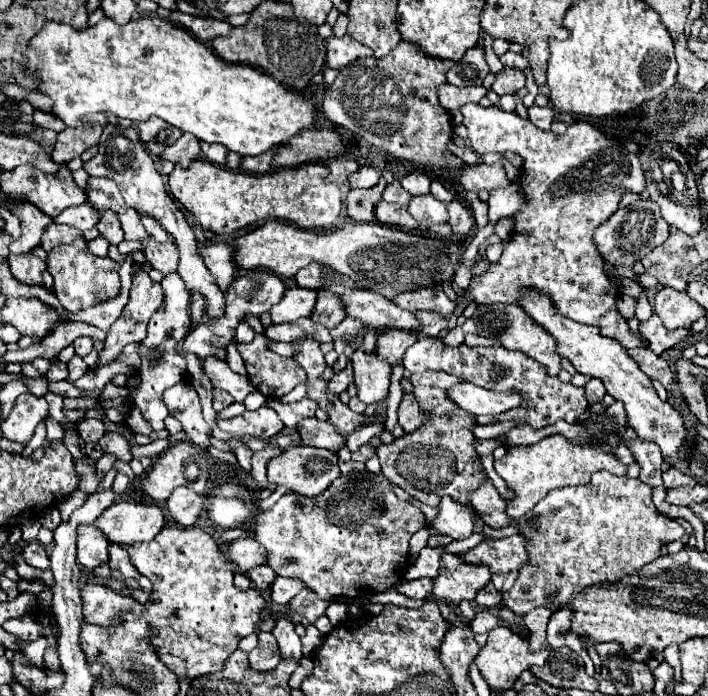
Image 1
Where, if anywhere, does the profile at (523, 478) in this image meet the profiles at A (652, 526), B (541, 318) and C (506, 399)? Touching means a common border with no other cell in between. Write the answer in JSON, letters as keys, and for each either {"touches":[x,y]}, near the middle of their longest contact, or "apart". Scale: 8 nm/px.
{"A":{"touches":[572,485]},"B":{"touches":[625,410]},"C":"apart"}

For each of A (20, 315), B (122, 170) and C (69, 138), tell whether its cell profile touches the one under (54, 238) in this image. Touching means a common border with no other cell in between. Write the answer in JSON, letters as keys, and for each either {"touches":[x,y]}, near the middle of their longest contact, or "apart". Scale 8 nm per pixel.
{"A":"apart","B":"apart","C":"apart"}

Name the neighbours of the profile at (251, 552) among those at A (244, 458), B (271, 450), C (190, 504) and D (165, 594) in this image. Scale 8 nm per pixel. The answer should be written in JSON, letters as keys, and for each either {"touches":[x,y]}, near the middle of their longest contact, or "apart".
{"A":"apart","B":"apart","C":"apart","D":{"touches":[227,560]}}

